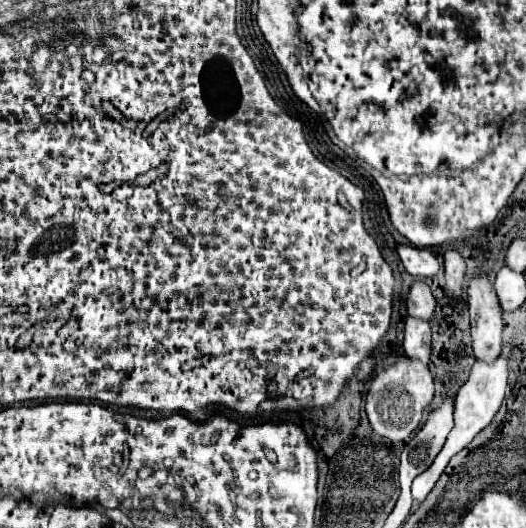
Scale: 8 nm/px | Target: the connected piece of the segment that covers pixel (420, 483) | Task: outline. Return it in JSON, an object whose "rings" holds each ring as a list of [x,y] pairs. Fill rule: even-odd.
{"rings":[[[502,354],[494,364],[486,364],[486,362],[480,362],[476,360],[476,364],[472,366],[472,372],[470,372],[470,378],[468,382],[458,390],[456,394],[456,406],[454,406],[454,428],[452,432],[448,434],[448,440],[444,444],[444,448],[440,450],[440,454],[436,456],[434,464],[420,476],[414,478],[412,482],[412,496],[414,500],[418,502],[424,502],[424,498],[430,494],[430,490],[434,488],[434,484],[438,482],[438,478],[442,476],[444,468],[448,466],[450,458],[454,454],[458,454],[462,448],[466,448],[474,436],[478,432],[482,432],[490,422],[492,418],[496,416],[502,400],[504,400],[504,392],[506,392],[506,378],[508,378],[508,358],[510,354]]]}

